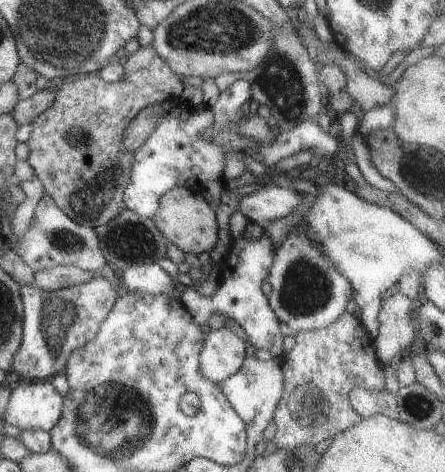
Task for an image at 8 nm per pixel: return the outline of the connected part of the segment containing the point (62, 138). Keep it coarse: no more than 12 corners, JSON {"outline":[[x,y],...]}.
{"outline":[[152,45],[74,75],[30,121],[28,164],[78,225],[124,208],[126,125],[180,96]]}

